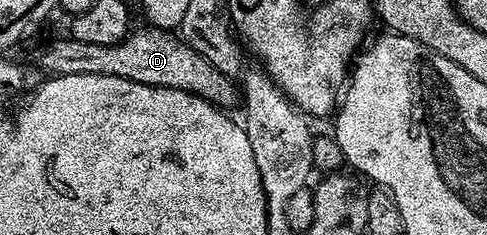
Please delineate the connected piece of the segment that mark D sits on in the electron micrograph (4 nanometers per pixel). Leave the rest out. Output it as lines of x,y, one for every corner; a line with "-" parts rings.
160,28
137,30
125,35
115,44
86,44
72,36
57,36
37,54
37,66
46,70
49,76
83,76
84,74
103,74
135,80
139,84
166,86
176,90
187,90
218,108
238,105
239,86
230,75
219,72
195,48
191,48
176,33

